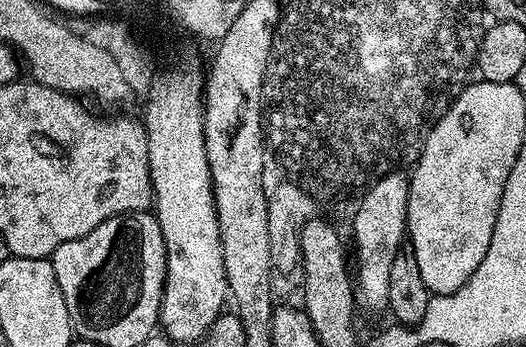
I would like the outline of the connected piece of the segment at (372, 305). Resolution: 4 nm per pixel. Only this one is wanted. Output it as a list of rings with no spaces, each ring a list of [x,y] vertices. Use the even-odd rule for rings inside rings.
[[[397,169],[383,175],[367,191],[359,196],[356,216],[352,219],[352,239],[356,242],[354,259],[354,290],[361,308],[368,311],[384,311],[390,297],[390,268],[394,257],[402,250],[408,230],[408,185],[407,174]]]

